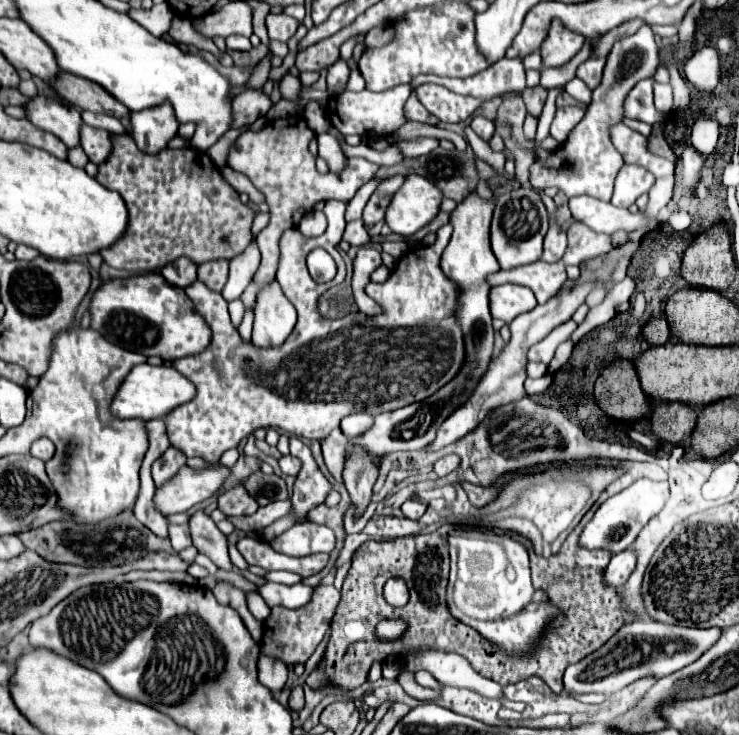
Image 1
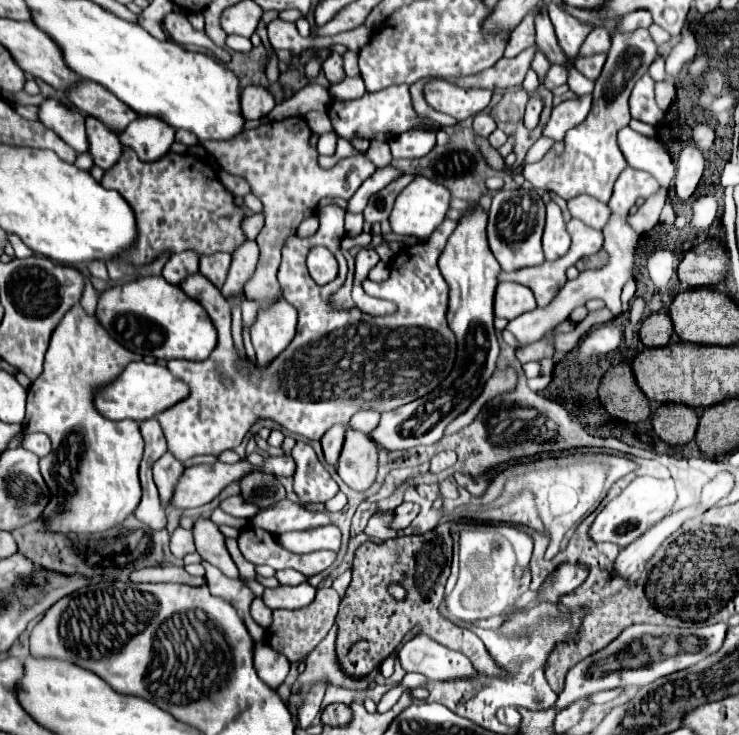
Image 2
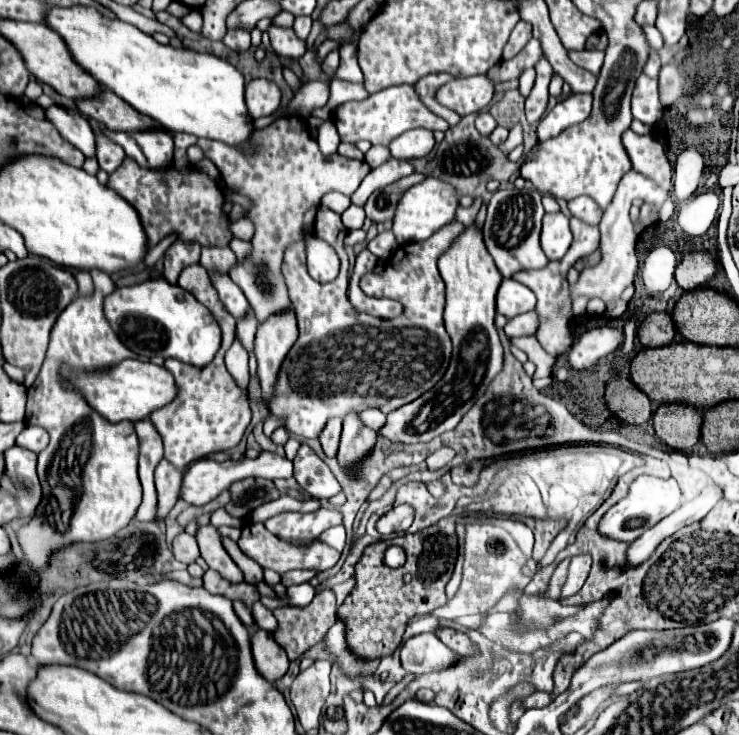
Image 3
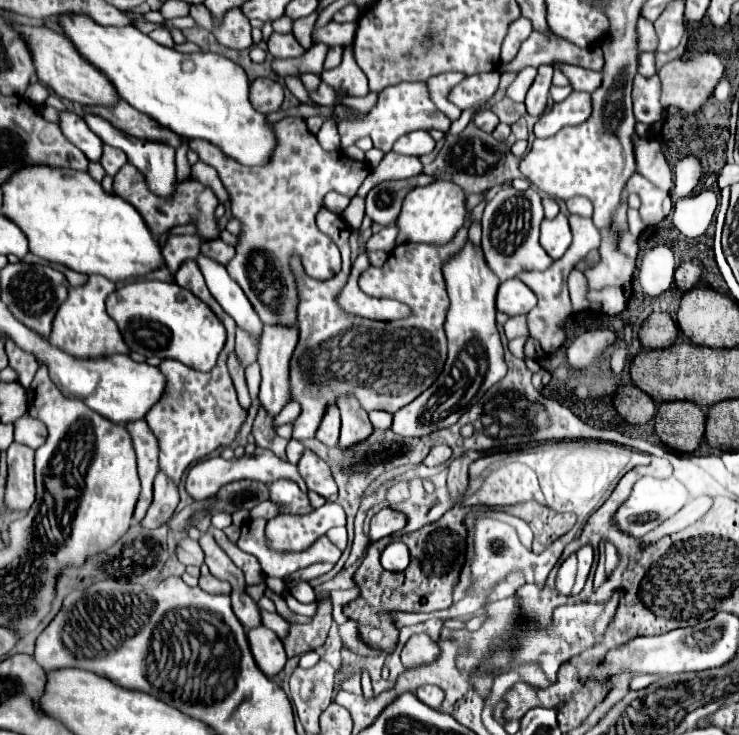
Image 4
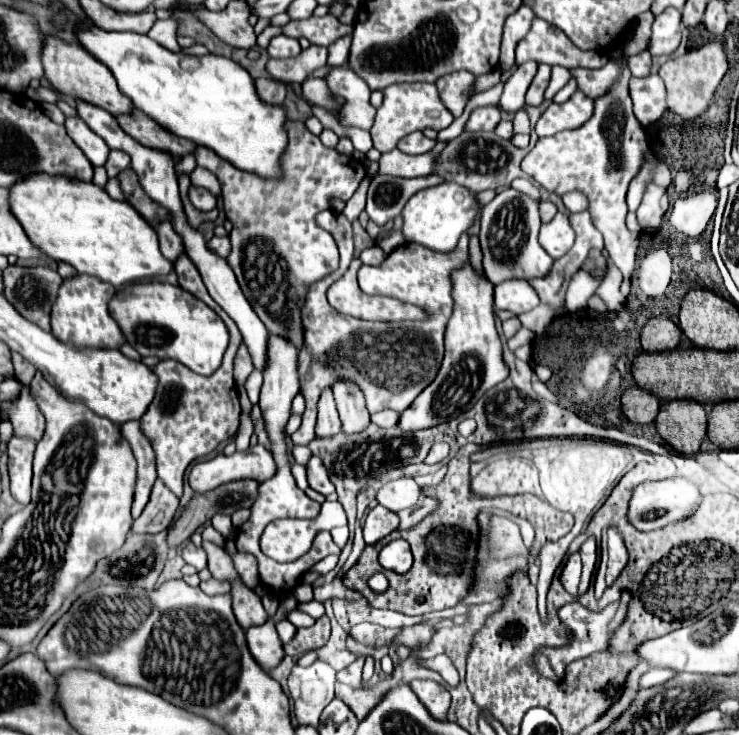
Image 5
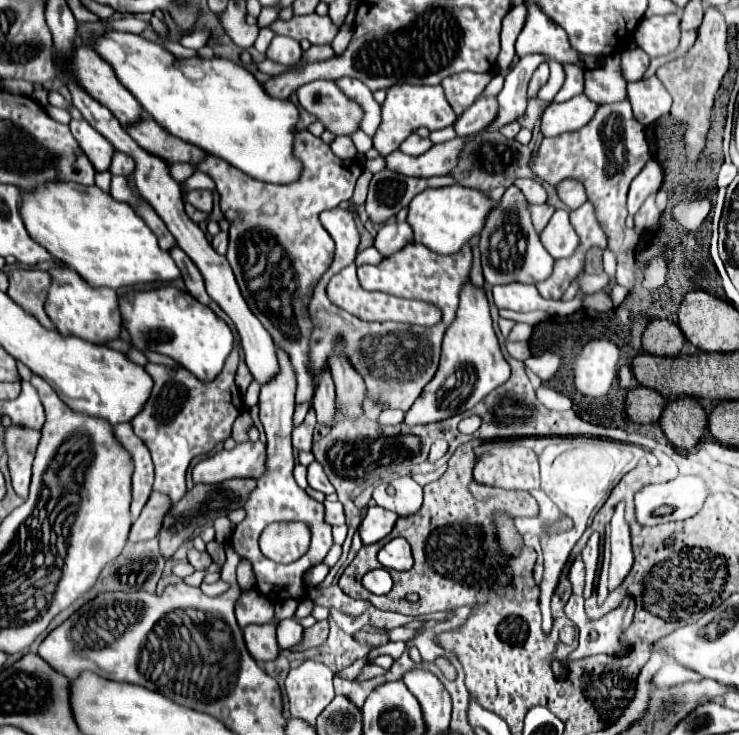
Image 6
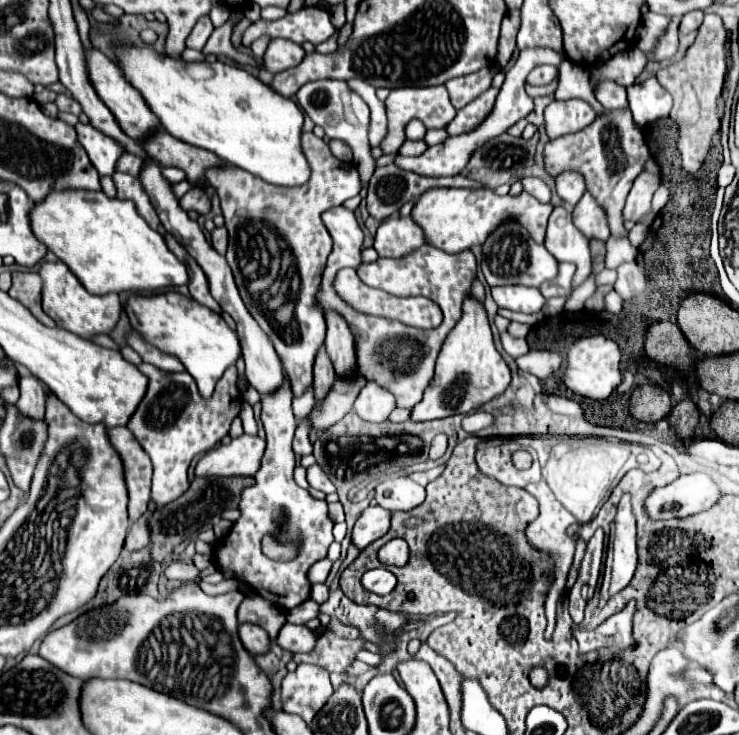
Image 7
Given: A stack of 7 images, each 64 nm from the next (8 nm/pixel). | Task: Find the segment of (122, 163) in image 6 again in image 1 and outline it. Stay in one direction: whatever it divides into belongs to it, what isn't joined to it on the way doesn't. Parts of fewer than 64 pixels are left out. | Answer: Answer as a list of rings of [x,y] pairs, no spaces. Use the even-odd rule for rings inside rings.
[[[82,126],[82,150],[94,164],[102,164],[112,152],[112,134],[104,128],[96,126]]]

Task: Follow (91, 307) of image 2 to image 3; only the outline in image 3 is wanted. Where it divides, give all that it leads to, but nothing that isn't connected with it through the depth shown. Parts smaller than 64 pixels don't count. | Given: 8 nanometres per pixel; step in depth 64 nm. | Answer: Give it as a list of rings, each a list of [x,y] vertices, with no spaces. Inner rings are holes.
[[[79,271],[73,273],[73,276],[78,284],[78,294],[80,296],[89,296],[90,294],[92,294],[94,290],[94,285],[89,272]]]

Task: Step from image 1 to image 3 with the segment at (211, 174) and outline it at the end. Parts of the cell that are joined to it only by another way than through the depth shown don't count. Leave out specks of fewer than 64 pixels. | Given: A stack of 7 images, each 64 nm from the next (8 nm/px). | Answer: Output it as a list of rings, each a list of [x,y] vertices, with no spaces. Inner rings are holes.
[[[126,156],[122,166],[108,180],[108,188],[112,188],[136,208],[150,246],[156,246],[162,236],[170,232],[178,232],[182,240],[196,240],[202,246],[228,244],[230,230],[228,220],[222,214],[222,192],[214,180],[198,172],[194,166],[188,166],[184,170],[170,168],[160,176],[160,172],[156,174],[154,170],[144,170]]]

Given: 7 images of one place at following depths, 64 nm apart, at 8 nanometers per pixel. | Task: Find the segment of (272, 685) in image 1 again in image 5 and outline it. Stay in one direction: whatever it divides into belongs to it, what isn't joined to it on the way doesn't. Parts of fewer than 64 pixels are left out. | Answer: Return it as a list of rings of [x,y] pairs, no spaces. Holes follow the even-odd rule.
[[[288,597],[281,601],[277,612],[270,617],[262,626],[252,626],[246,630],[246,642],[248,648],[254,656],[254,660],[268,672],[270,668],[278,666],[280,660],[284,658],[282,642],[278,638],[275,624],[286,619],[287,614],[296,609],[298,601],[293,597]]]

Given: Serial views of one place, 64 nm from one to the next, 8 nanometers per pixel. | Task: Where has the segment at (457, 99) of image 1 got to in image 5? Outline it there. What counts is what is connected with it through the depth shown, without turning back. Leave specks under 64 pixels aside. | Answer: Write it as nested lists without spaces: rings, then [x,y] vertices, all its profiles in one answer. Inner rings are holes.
[[[494,70],[494,72],[488,72],[488,74],[478,76],[476,78],[476,92],[482,92],[482,90],[494,86],[498,80],[500,80],[500,70]]]

